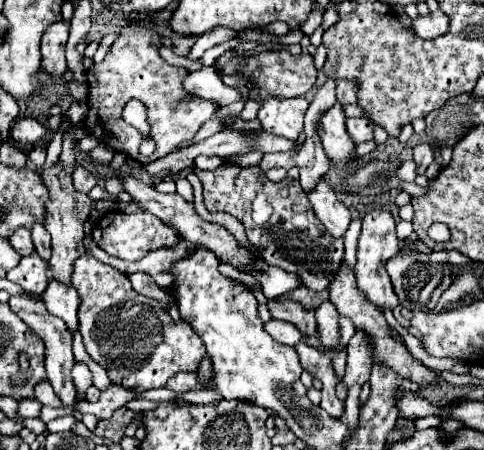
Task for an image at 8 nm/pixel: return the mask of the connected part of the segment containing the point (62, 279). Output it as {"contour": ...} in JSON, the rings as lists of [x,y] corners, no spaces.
{"contour":[[[54,165],[50,171],[42,171],[42,177],[52,193],[52,201],[48,201],[48,217],[44,221],[44,227],[52,235],[52,257],[48,261],[50,267],[50,279],[62,283],[62,285],[72,285],[72,275],[74,275],[74,261],[84,255],[84,223],[90,215],[92,207],[114,207],[116,201],[94,201],[86,193],[78,193],[72,185],[70,171],[64,171],[60,165]]]}

